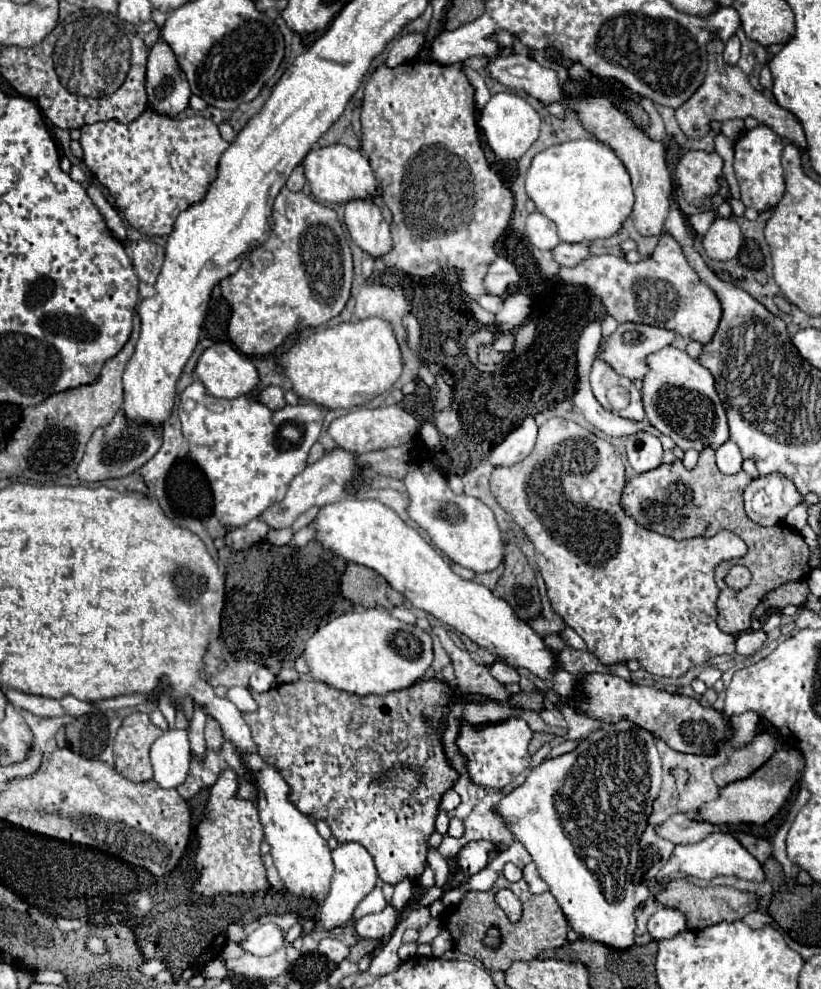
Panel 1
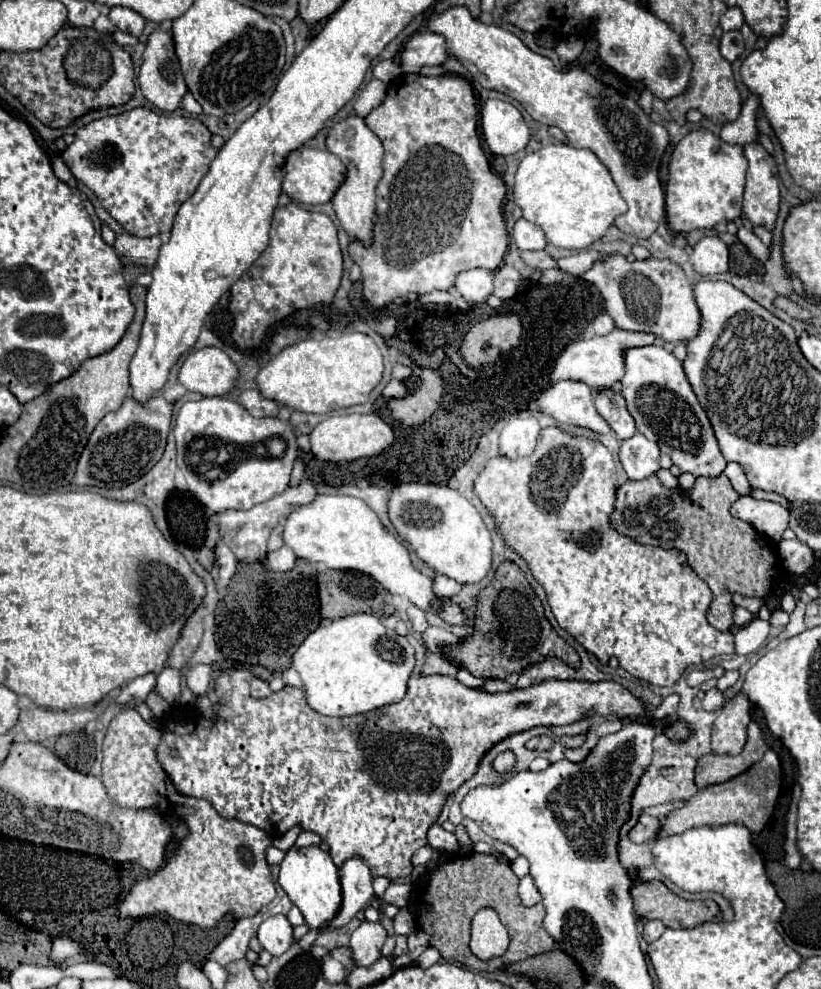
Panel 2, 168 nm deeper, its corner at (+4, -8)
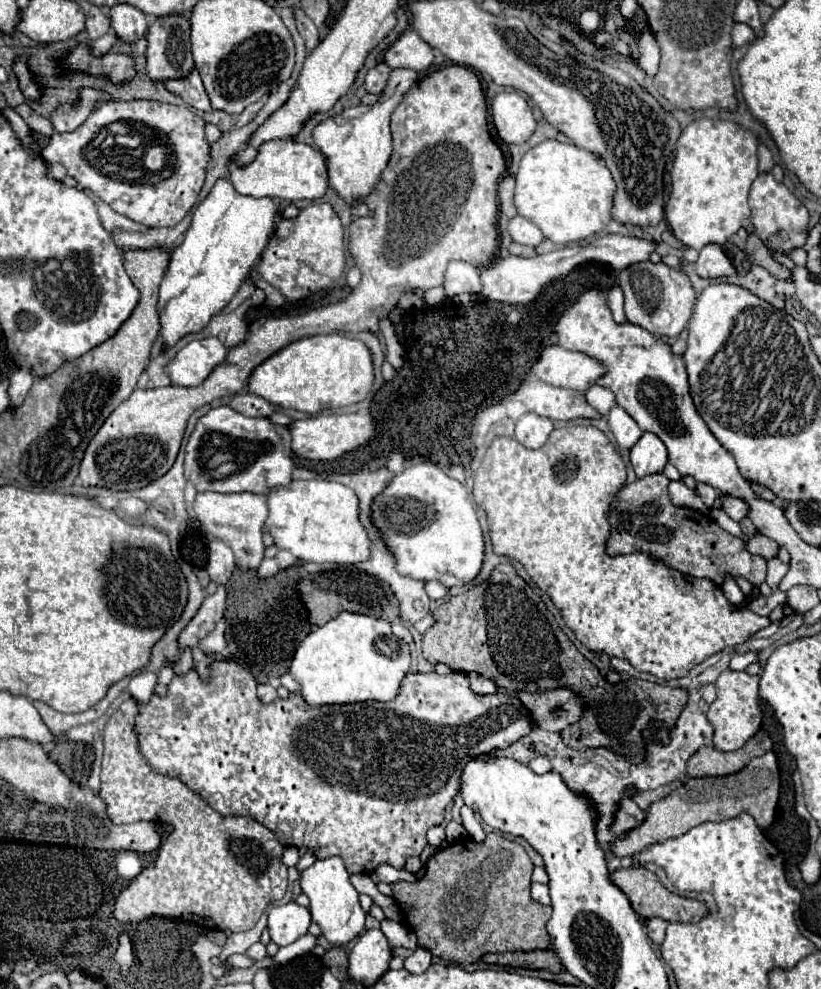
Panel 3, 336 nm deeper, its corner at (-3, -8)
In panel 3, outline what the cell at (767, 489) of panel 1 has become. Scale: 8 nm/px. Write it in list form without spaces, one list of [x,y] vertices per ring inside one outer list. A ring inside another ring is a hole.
[[[720,496],[722,510],[732,518],[732,520],[742,520],[748,514],[748,504],[740,498],[734,496]]]

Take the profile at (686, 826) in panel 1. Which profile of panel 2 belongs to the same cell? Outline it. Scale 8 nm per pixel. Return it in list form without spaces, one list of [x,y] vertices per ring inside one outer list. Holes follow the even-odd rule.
[[[641,814],[641,818],[639,818],[639,824],[631,830],[631,834],[629,834],[629,838],[633,840],[633,842],[637,842],[637,844],[641,844],[641,842],[655,842],[657,838],[659,838],[659,820],[657,818],[653,818],[653,816],[649,816],[649,814]]]

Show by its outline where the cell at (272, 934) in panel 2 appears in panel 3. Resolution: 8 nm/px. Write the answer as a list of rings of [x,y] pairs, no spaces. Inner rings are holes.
[[[298,902],[276,904],[268,914],[270,938],[278,946],[288,946],[308,932],[310,922],[310,910],[300,906]]]

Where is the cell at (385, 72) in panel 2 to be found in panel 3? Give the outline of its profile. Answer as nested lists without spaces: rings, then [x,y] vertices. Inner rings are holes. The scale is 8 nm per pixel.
[[[382,62],[382,64],[376,64],[374,68],[370,68],[368,74],[366,74],[366,80],[364,80],[366,92],[370,92],[370,94],[378,94],[378,92],[386,86],[388,74],[390,74],[390,68],[388,68],[384,62]]]

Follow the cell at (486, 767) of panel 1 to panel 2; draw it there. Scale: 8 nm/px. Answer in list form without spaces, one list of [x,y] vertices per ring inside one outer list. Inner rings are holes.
[[[501,752],[501,754],[493,760],[493,768],[495,768],[499,774],[513,772],[513,768],[515,768],[515,754],[513,754],[513,752]]]

